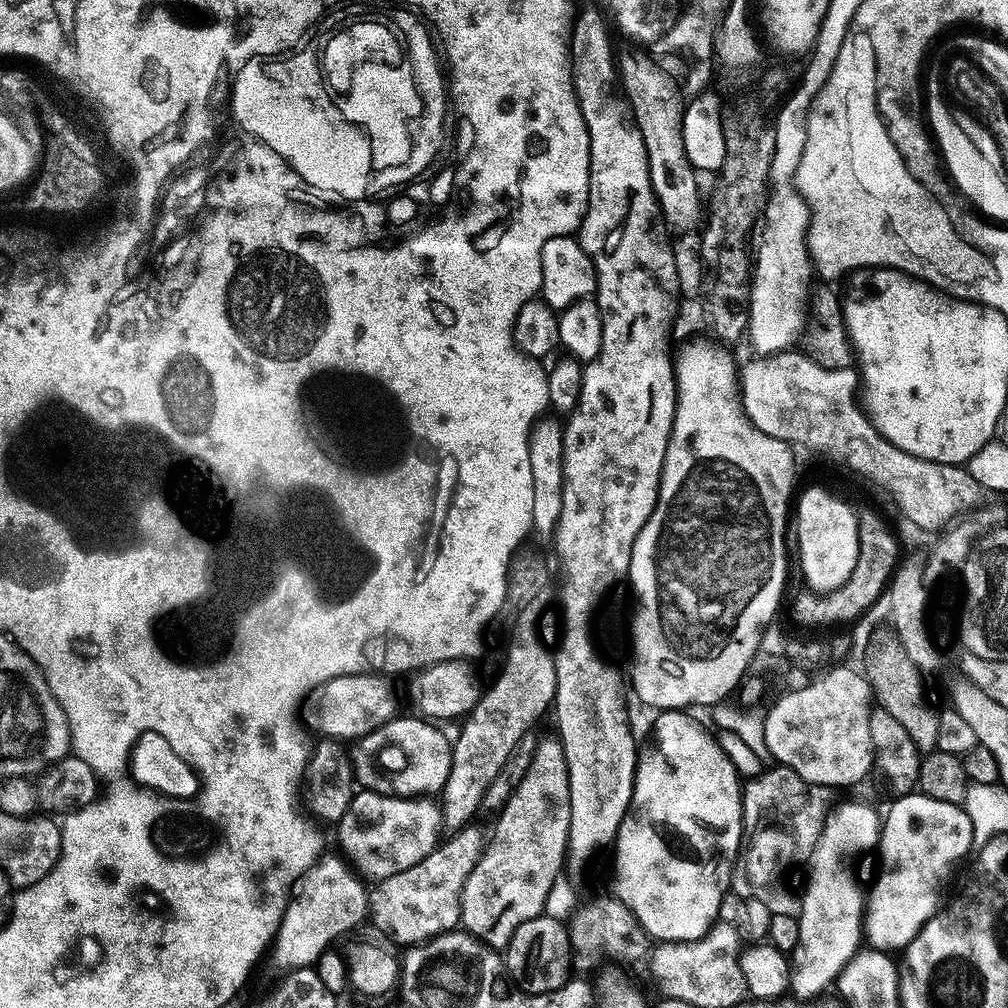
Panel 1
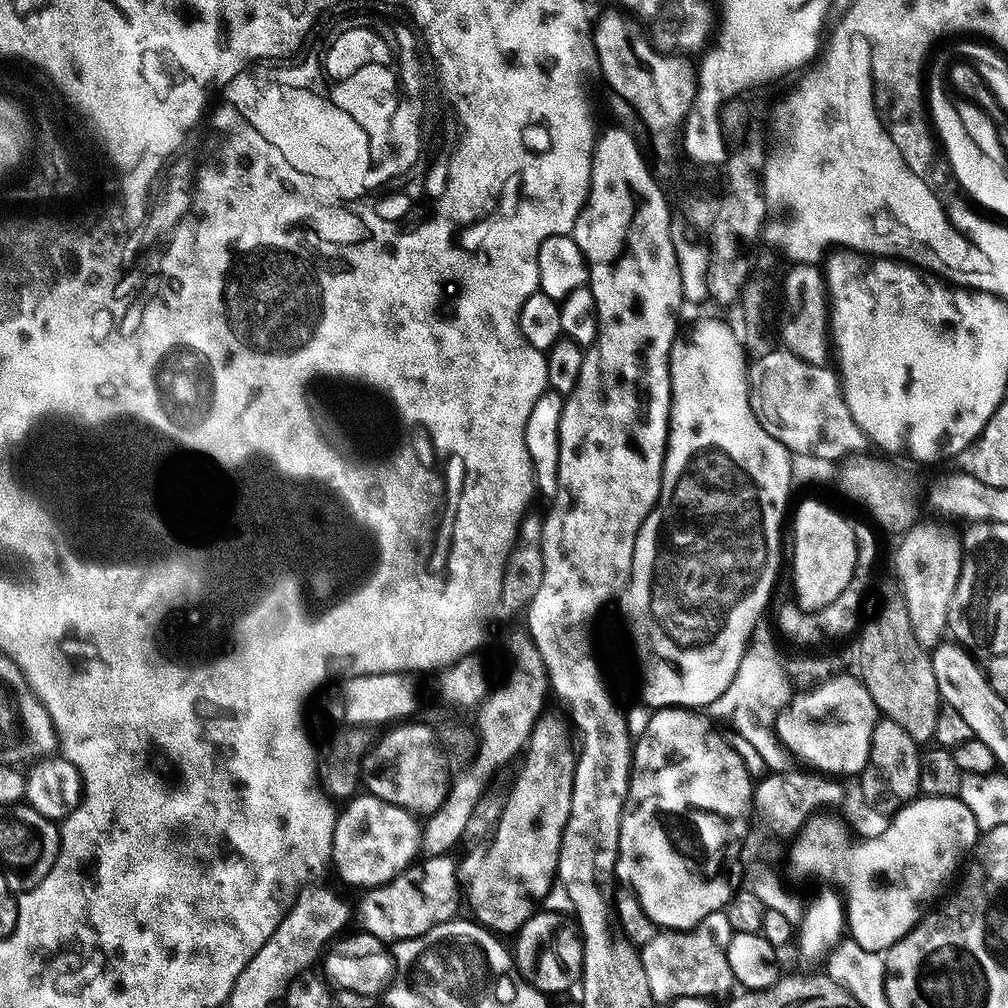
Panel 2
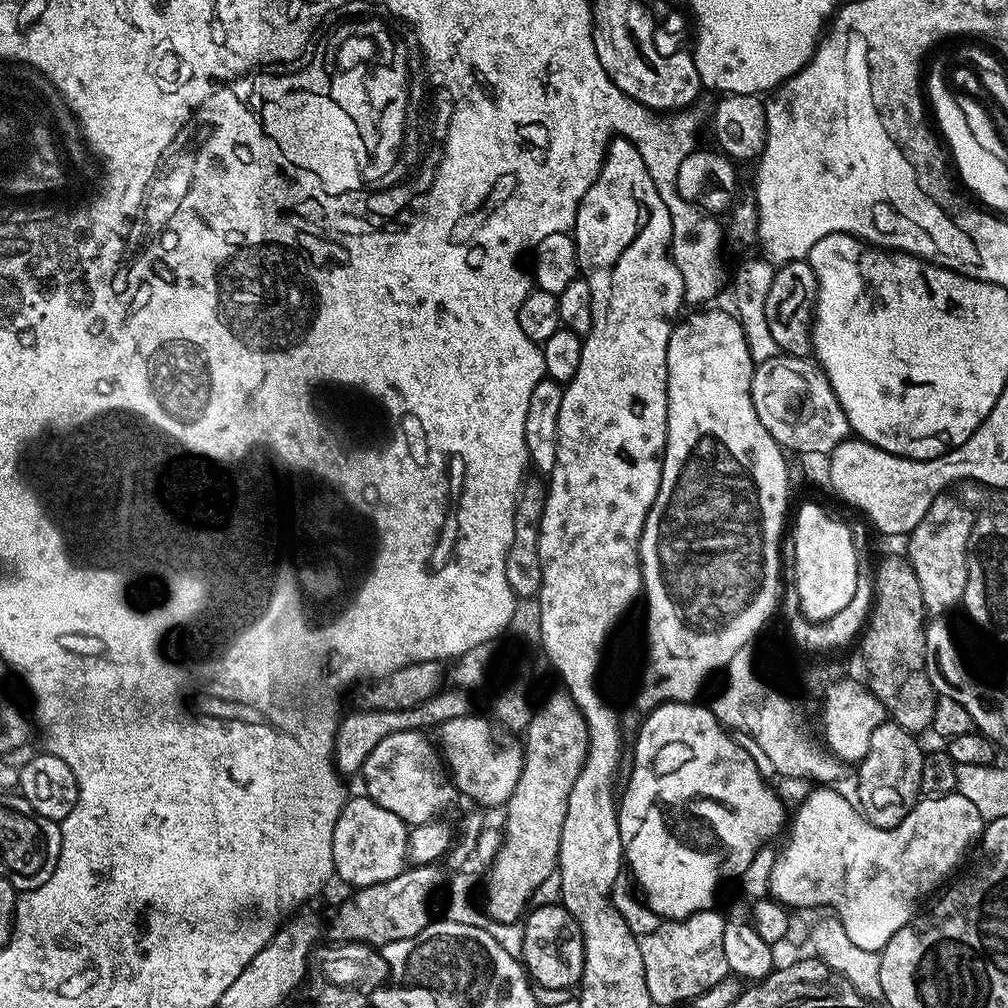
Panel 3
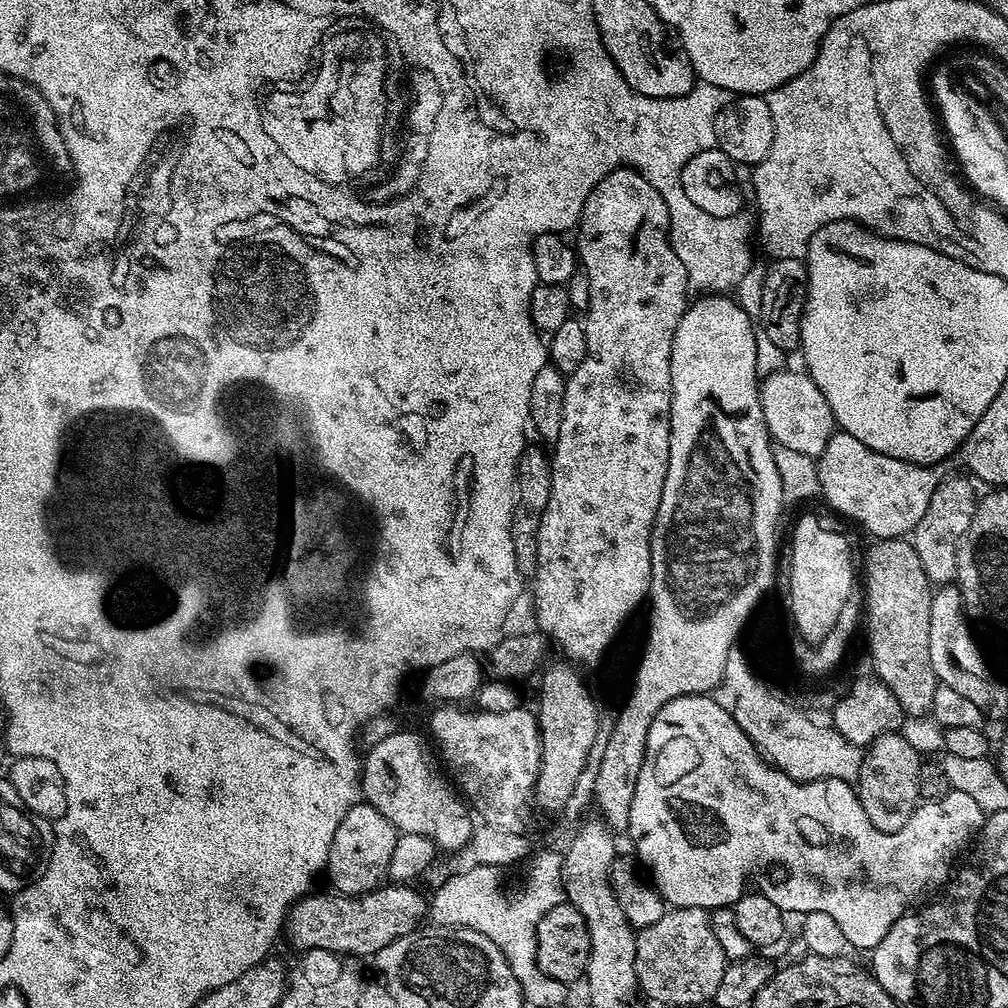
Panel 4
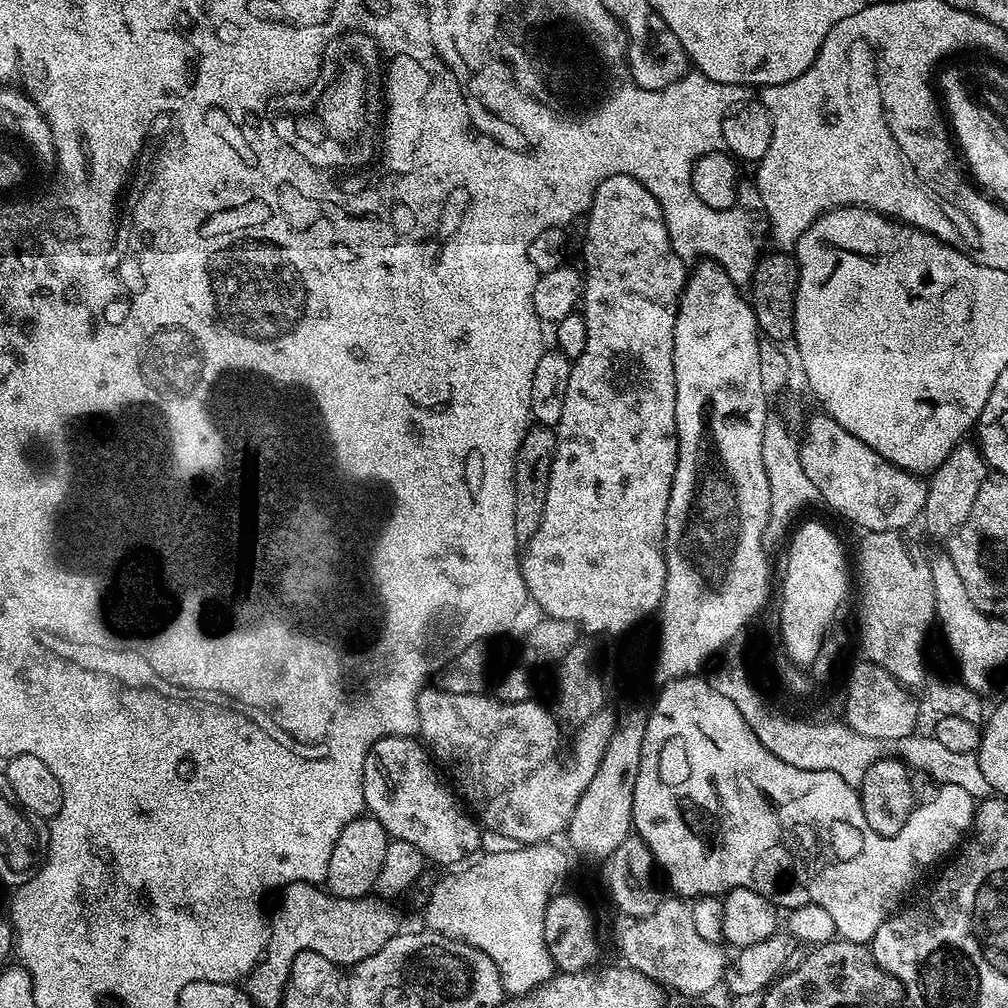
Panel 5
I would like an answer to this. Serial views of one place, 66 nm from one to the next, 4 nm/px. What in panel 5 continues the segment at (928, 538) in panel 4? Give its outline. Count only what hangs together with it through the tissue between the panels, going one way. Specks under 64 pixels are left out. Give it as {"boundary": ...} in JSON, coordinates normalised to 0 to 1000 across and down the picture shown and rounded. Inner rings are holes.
{"boundary":[[[953,438],[942,446],[942,450],[920,473],[921,493],[917,499],[915,521],[933,538],[939,537],[962,514],[962,502],[966,502],[966,494],[970,494],[970,486],[974,486],[974,478],[982,471],[980,459],[967,439]]]}

